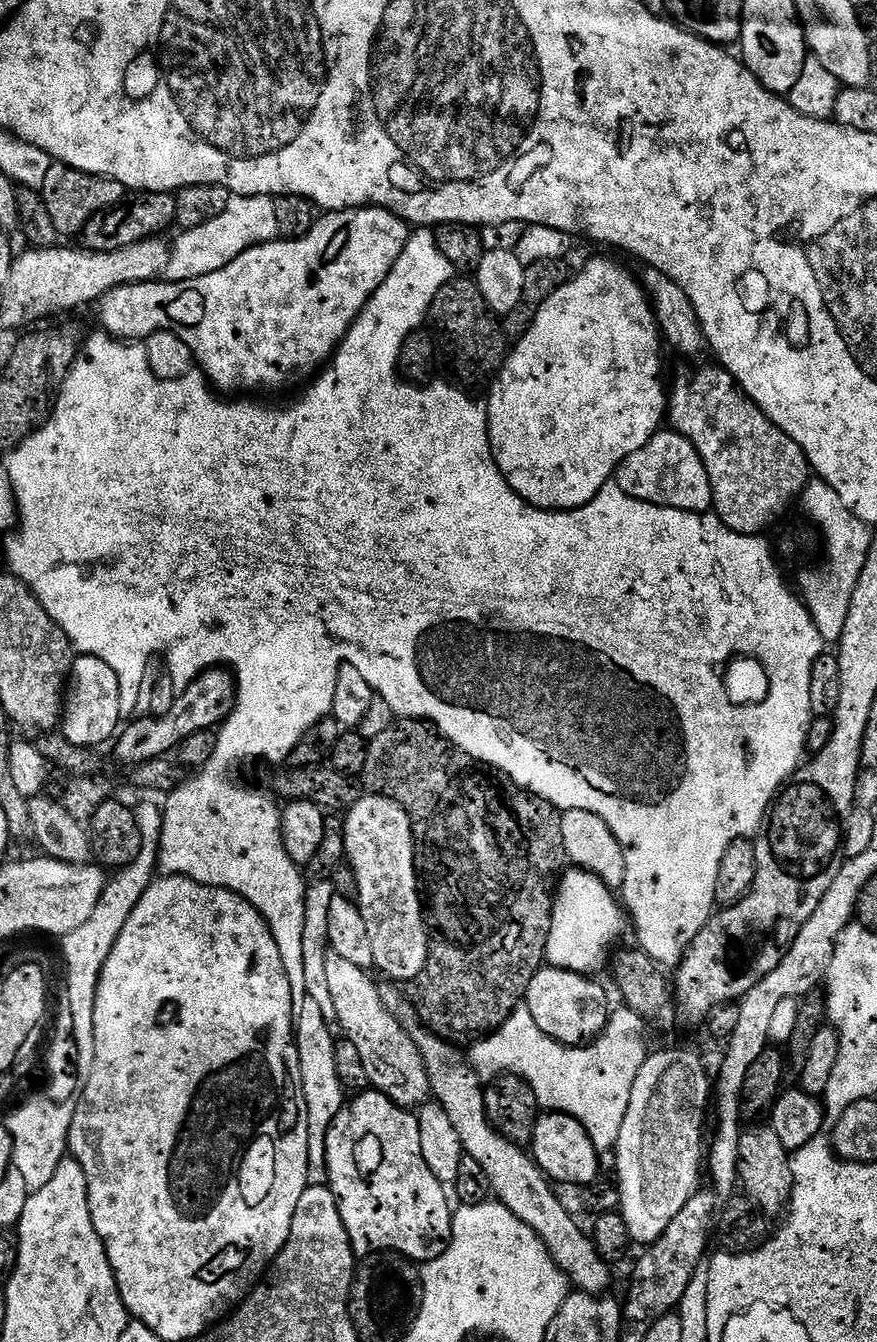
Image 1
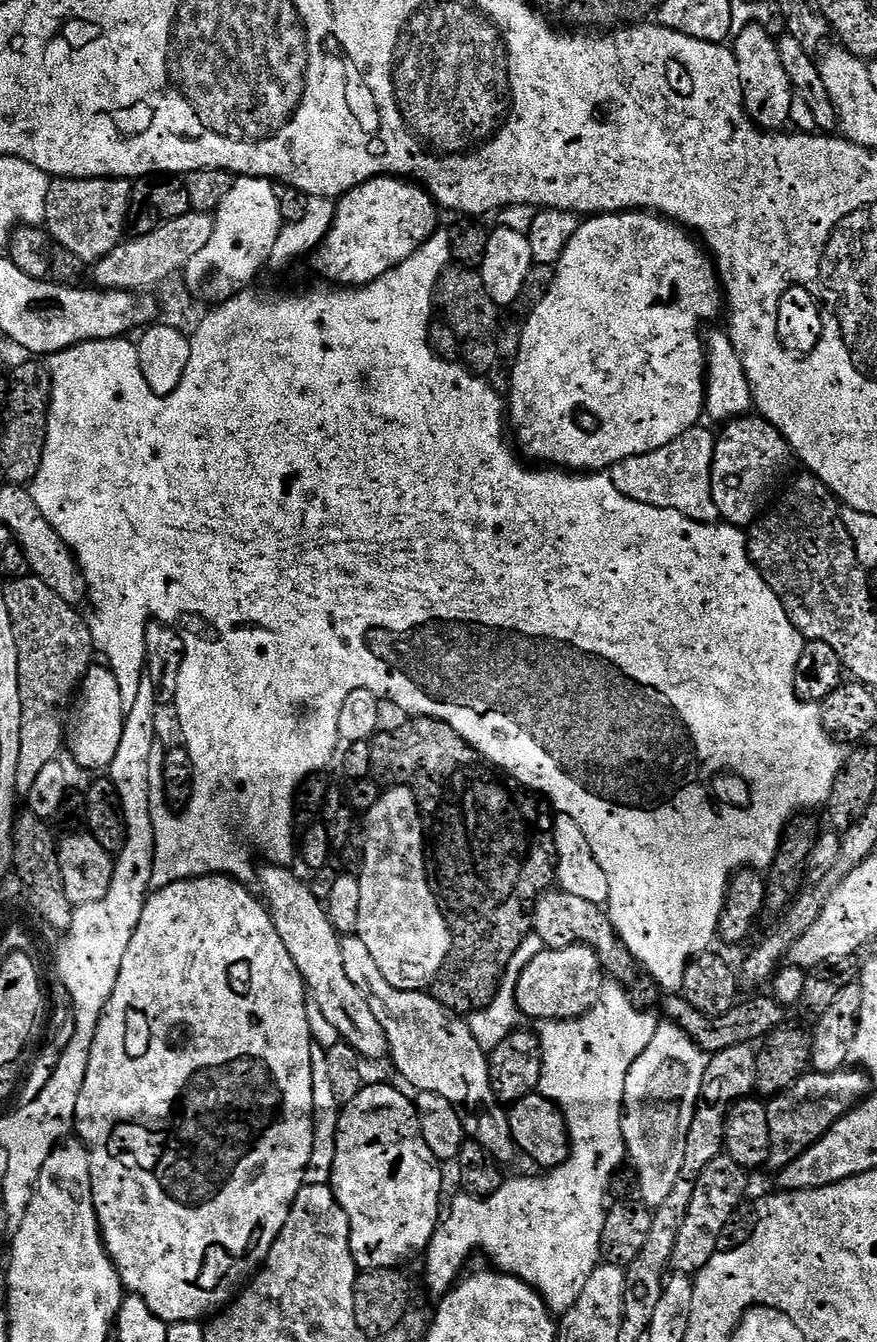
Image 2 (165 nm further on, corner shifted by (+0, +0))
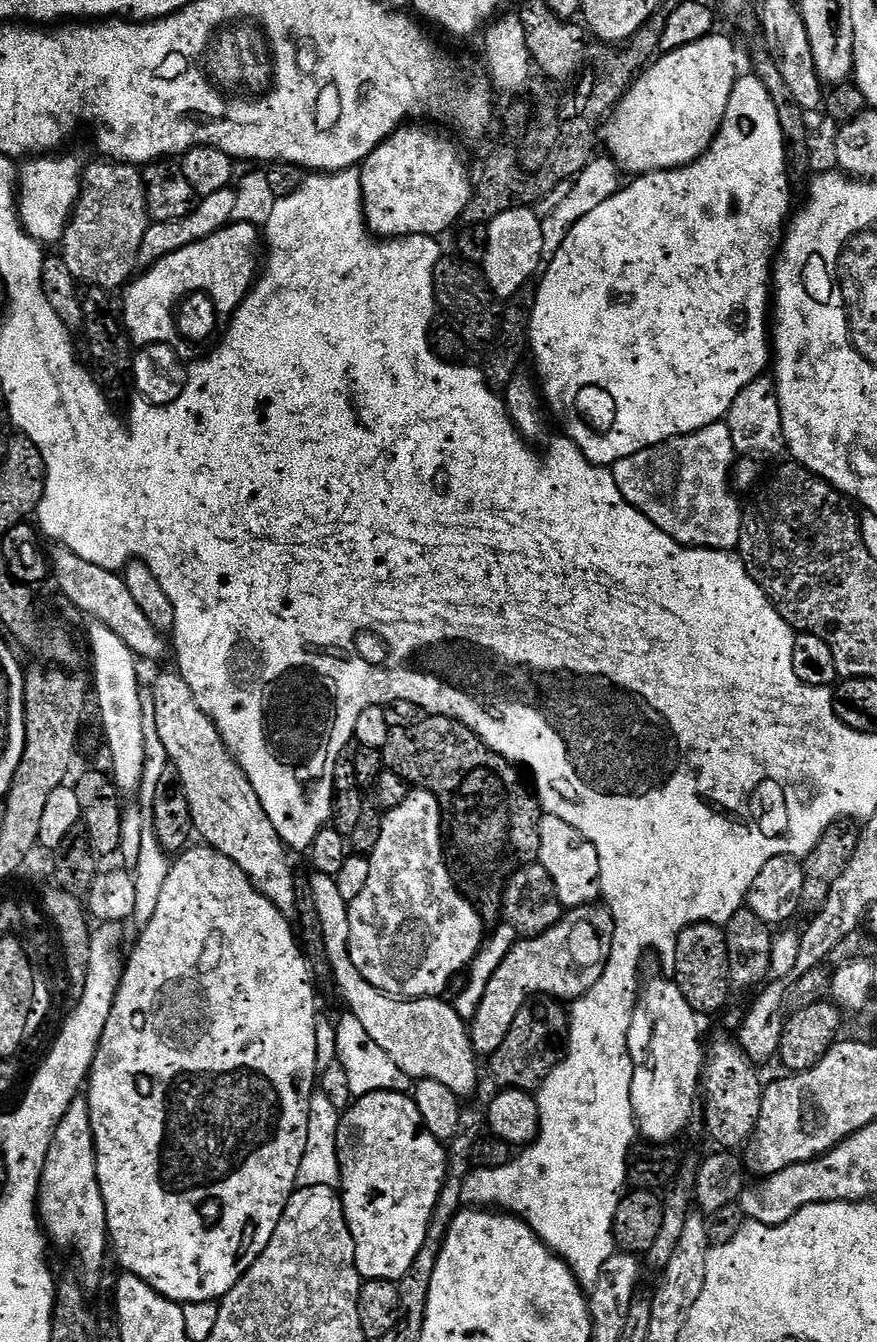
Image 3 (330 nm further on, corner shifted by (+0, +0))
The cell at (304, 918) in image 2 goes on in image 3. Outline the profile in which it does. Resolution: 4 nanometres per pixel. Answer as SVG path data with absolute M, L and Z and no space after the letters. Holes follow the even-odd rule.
M173 672L158 677L152 684L150 720L156 723L156 736L172 759L171 767L186 794L190 824L196 827L207 847L226 854L230 862L237 864L279 912L291 913L295 906L296 876L287 864L289 849L278 838L274 822L266 818L254 786L250 786L246 774L228 752L216 723L198 707L183 675Z

